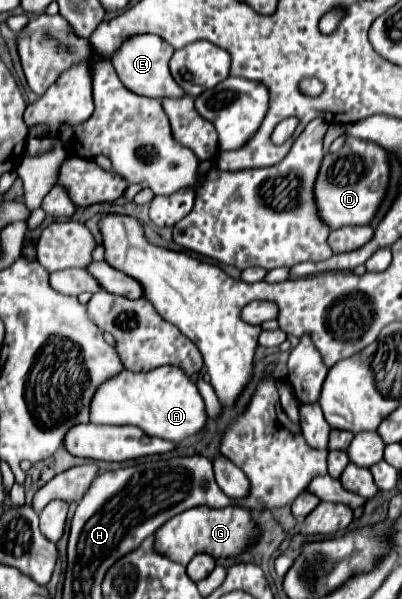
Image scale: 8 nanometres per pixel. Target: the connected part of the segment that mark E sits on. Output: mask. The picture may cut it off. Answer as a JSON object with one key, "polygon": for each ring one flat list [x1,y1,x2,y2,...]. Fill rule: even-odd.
{"polygon":[[144,33,144,35,134,35,128,37,118,51,112,57,112,65,120,77,120,81,124,83,124,87,128,87,130,91,138,93,138,95,146,95,146,97,182,97,182,89,178,87,178,83,170,77,170,57,174,53,174,47,164,41,158,35,152,33]]}

